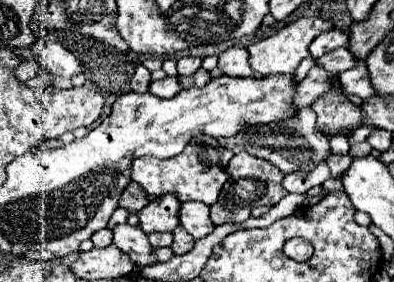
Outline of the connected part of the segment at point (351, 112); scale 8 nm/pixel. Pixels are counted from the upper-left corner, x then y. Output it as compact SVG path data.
M335 90L319 96L311 104L311 110L317 114L317 126L323 134L353 128L361 122L361 108L343 96L343 92Z

